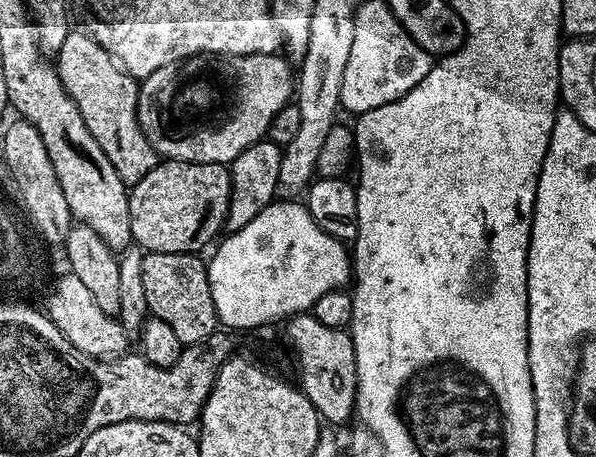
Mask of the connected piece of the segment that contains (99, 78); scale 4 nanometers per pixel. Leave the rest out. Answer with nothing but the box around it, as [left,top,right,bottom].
[56,29,160,185]

